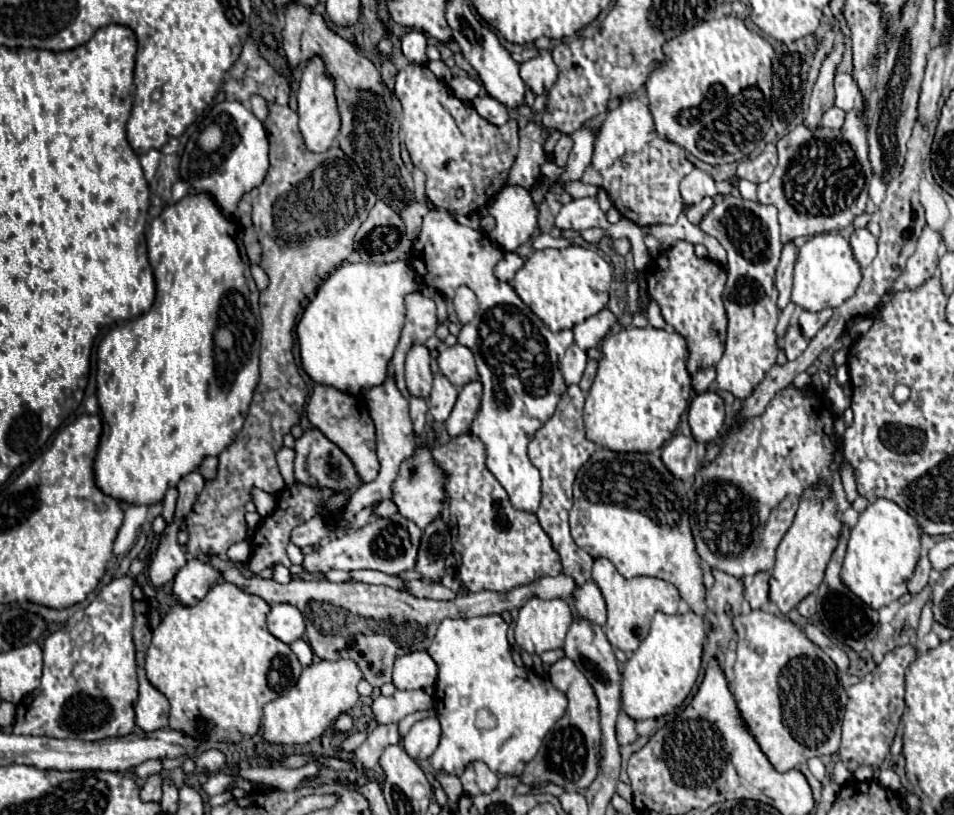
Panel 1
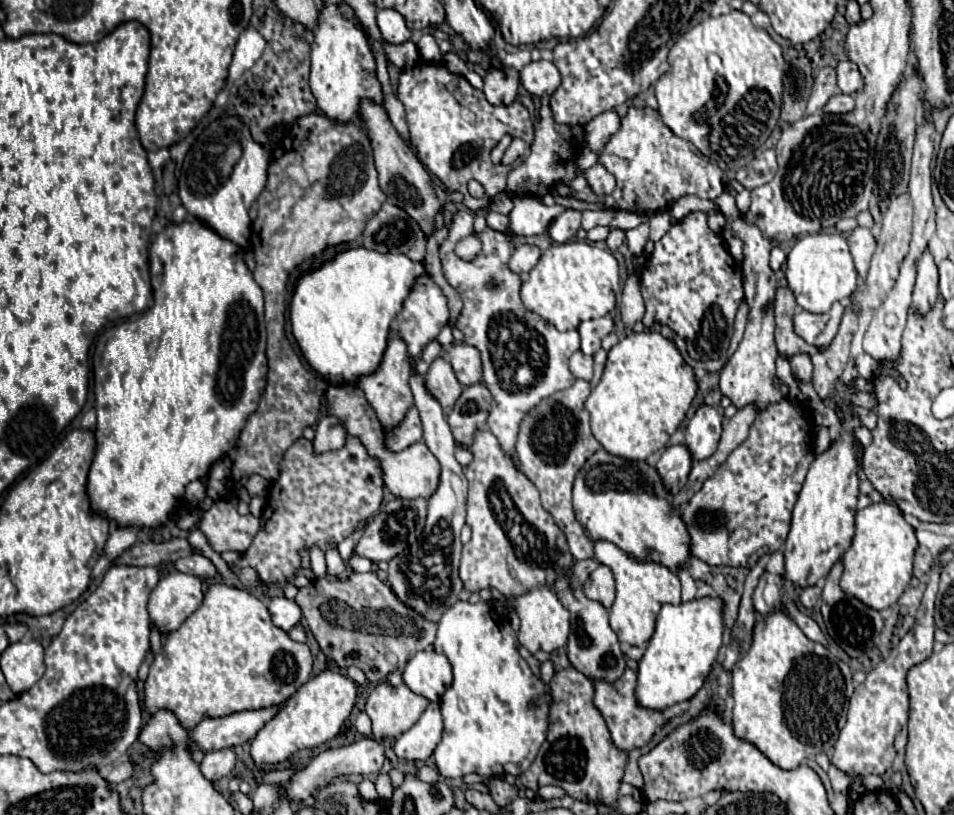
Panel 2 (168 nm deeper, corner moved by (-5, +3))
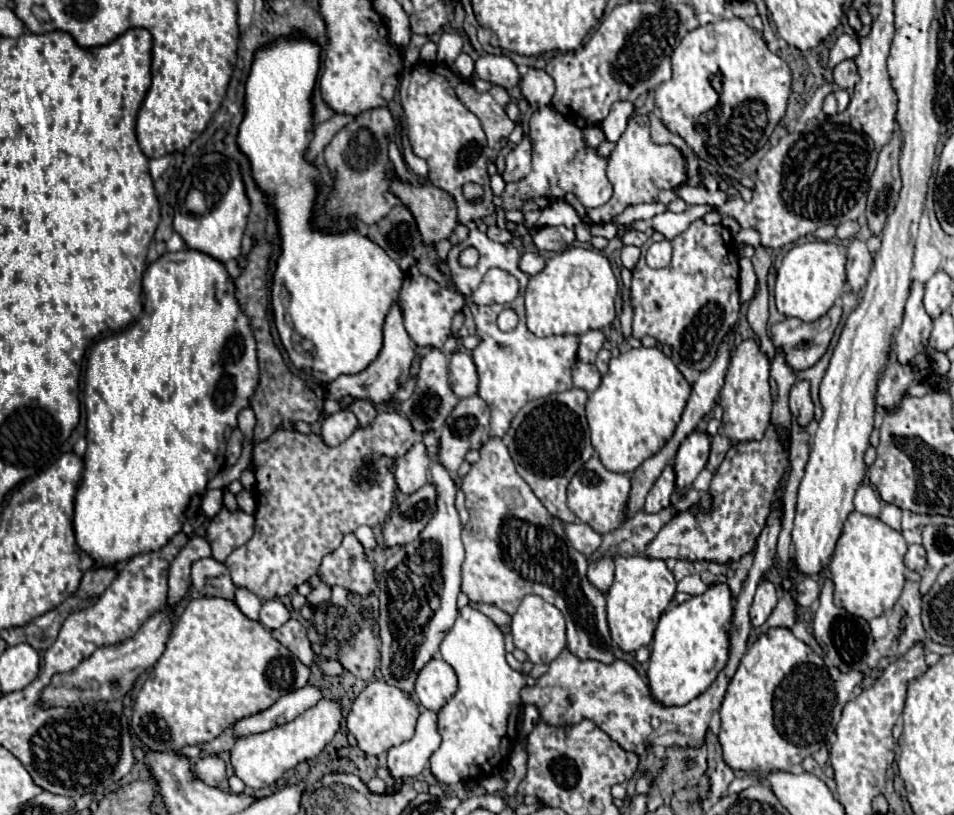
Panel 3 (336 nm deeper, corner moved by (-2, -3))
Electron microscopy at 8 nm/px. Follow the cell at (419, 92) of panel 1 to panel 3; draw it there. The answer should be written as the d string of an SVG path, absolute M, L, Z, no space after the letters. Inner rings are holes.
M419 62L411 68L411 72L403 76L399 98L405 110L413 152L427 162L429 180L455 198L459 222L477 222L493 214L495 206L489 188L487 164L497 156L497 150L501 150L501 138L509 136L515 128L505 112L505 106L511 102L507 90L493 86L489 92L479 94L473 86L455 76L447 66ZM467 182L477 182L485 188L485 196L479 204L471 204L463 198L461 188Z

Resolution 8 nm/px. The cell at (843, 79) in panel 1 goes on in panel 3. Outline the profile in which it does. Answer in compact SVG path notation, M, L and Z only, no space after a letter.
M843 60L833 68L833 80L839 88L853 92L855 84L859 82L859 74L857 74L857 66L853 60Z

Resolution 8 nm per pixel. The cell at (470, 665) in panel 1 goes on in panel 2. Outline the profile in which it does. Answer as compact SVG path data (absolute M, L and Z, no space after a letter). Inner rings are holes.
M456 602L446 610L446 614L442 614L434 648L436 652L446 654L454 670L454 682L440 700L444 734L434 750L436 768L444 778L462 778L466 774L500 776L500 768L504 774L518 776L530 766L530 762L534 762L546 738L546 702L550 702L550 688L532 674L514 644L516 634L508 618L498 614L486 602ZM534 700L538 702L538 708L534 708Z

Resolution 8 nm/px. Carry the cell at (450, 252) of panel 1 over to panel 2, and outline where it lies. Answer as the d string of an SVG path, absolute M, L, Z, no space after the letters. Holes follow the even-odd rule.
M460 210L456 216L452 216L448 230L450 234L440 246L440 260L444 276L464 300L456 326L464 332L466 342L478 348L482 356L482 384L492 394L488 428L500 440L504 452L510 454L510 458L518 464L518 456L512 452L518 438L518 426L530 406L536 406L542 398L574 384L576 378L568 370L568 358L580 348L580 336L577 330L558 332L552 324L522 306L522 278L508 268L508 260L516 248L512 236L508 238L502 232L486 228L480 232L480 256L472 262L464 262L454 254L454 246L458 240L474 234L474 216L468 210ZM490 280L498 282L496 290L488 288Z

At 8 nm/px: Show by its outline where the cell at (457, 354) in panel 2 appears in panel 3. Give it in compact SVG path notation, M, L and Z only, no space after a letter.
M465 350L453 352L451 364L449 364L449 382L455 396L459 398L467 398L477 392L479 380L477 380L477 370L469 352Z

